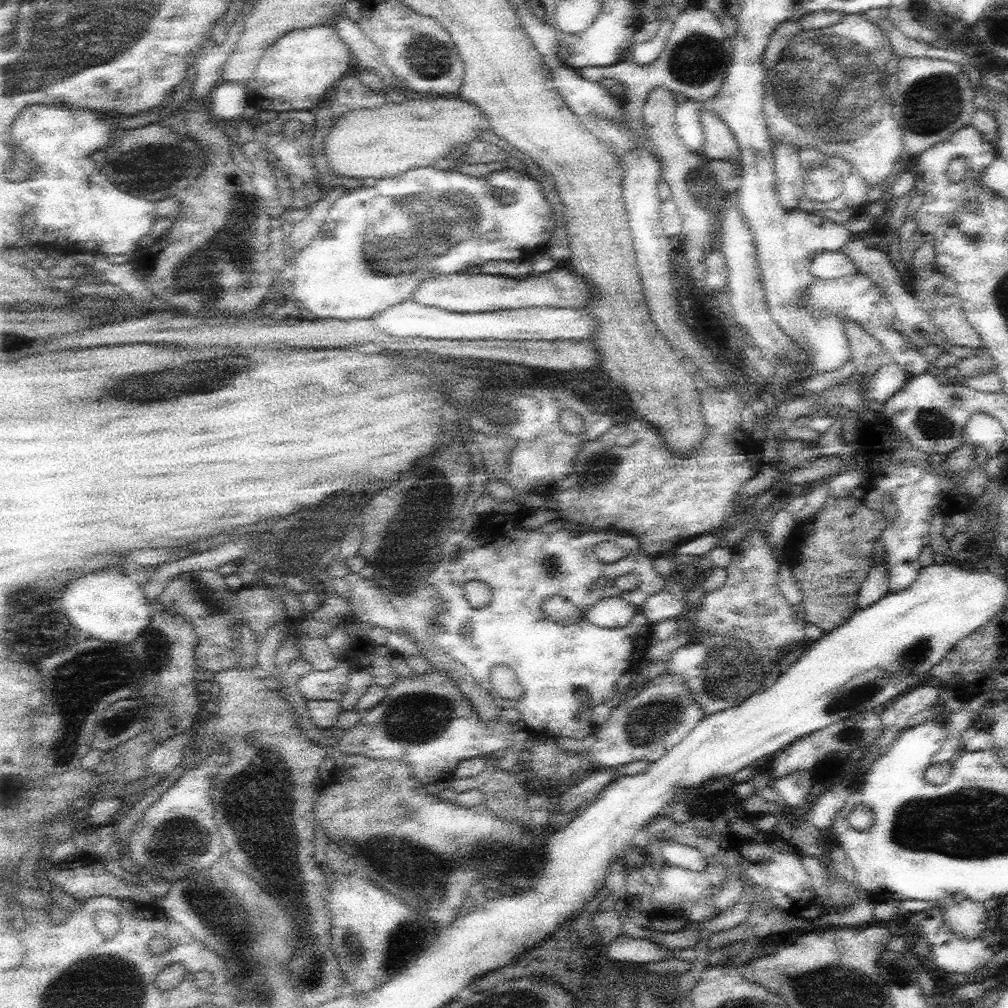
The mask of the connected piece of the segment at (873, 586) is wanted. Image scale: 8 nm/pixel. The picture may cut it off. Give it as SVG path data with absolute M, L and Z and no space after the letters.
M888 559L873 561L872 568L858 593L857 610L868 608L890 594L887 564Z

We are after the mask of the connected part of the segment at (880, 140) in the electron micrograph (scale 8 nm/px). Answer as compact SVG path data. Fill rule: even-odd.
M850 14L844 16L838 24L832 26L800 31L782 51L780 62L777 62L772 69L767 69L767 77L765 80L765 99L763 102L763 113L767 122L768 132L770 133L773 144L778 141L793 144L799 150L807 148L817 148L824 154L833 157L840 157L842 160L850 161L854 168L862 174L867 180L870 188L873 184L882 184L886 186L888 175L891 173L894 164L900 159L902 151L905 150L904 133L901 124L893 115L893 99L888 91L888 81L890 75L886 72L886 64L895 54L889 41L889 36L877 24L874 24L866 14Z

